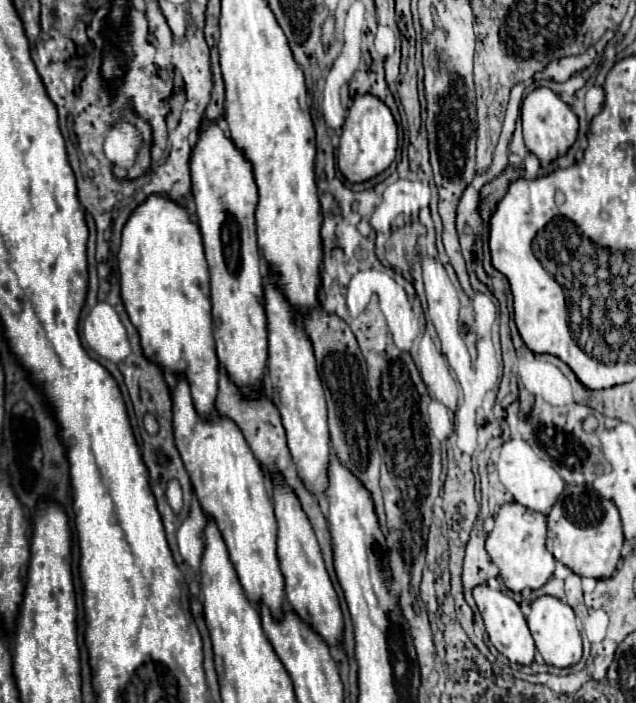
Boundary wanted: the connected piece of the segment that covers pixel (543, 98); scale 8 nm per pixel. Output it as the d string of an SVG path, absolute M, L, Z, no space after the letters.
M550 88L532 90L522 102L522 126L524 126L524 142L526 148L538 156L538 160L554 160L564 154L576 140L578 134L578 116L572 108Z

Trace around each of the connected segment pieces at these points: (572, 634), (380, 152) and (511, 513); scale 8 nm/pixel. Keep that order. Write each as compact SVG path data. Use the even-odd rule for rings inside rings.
M548 594L538 596L530 604L530 614L526 620L528 620L528 628L532 632L532 638L536 642L536 648L542 654L546 664L552 664L558 668L568 668L582 658L582 638L578 632L576 614L566 602L562 602L554 596L548 596Z
M358 94L352 100L348 118L342 126L338 146L338 168L350 182L364 182L384 172L396 158L398 148L398 126L390 108L372 94Z
M508 502L494 516L496 526L488 534L486 550L490 560L498 566L504 584L512 592L522 592L524 588L540 588L548 582L554 572L554 556L546 550L546 518L538 512L530 512L518 502Z

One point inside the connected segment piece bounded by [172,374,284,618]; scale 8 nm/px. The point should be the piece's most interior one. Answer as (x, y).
(227, 478)

